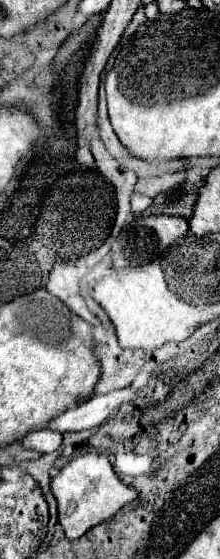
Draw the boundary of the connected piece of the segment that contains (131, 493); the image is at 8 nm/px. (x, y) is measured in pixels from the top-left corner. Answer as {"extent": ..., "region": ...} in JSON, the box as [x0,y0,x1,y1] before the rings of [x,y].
{"extent":[50,453,138,539],"region":[[[84,453],[74,457],[60,469],[58,477],[52,479],[50,487],[58,501],[58,521],[64,527],[68,539],[82,537],[98,523],[112,519],[124,505],[132,503],[138,497],[138,491],[134,487],[128,487],[118,479],[108,457],[98,453]]]}

